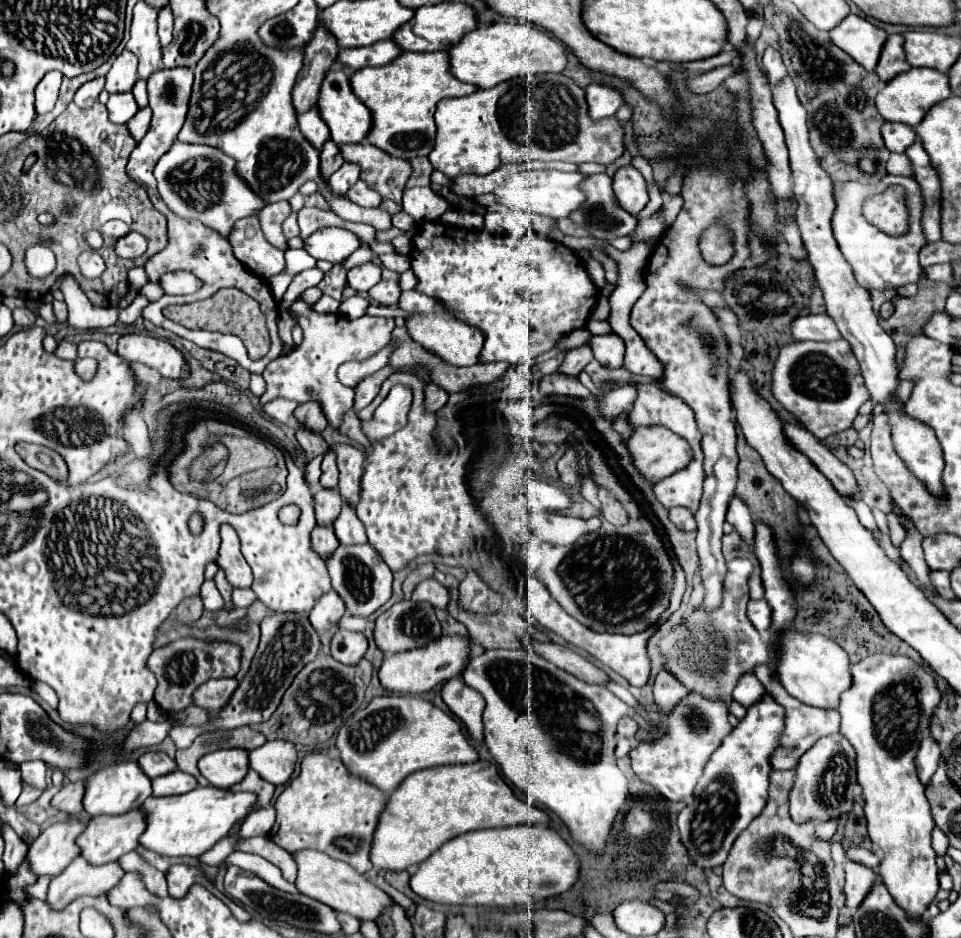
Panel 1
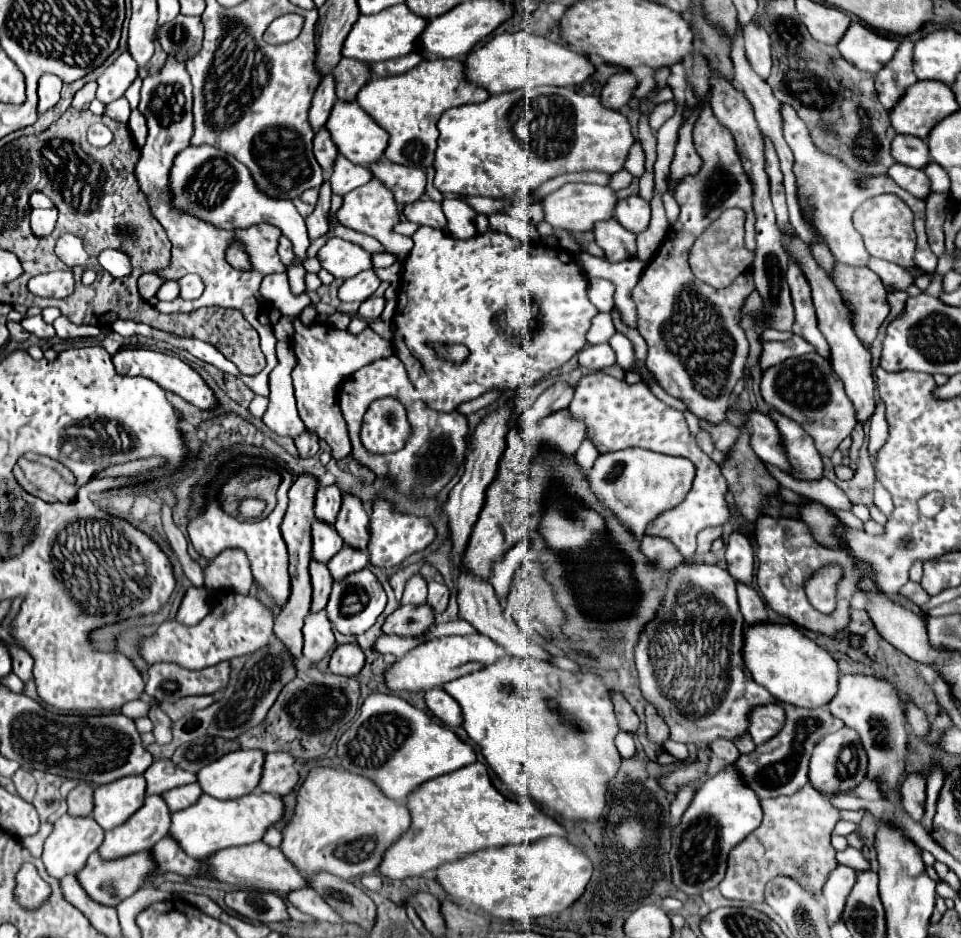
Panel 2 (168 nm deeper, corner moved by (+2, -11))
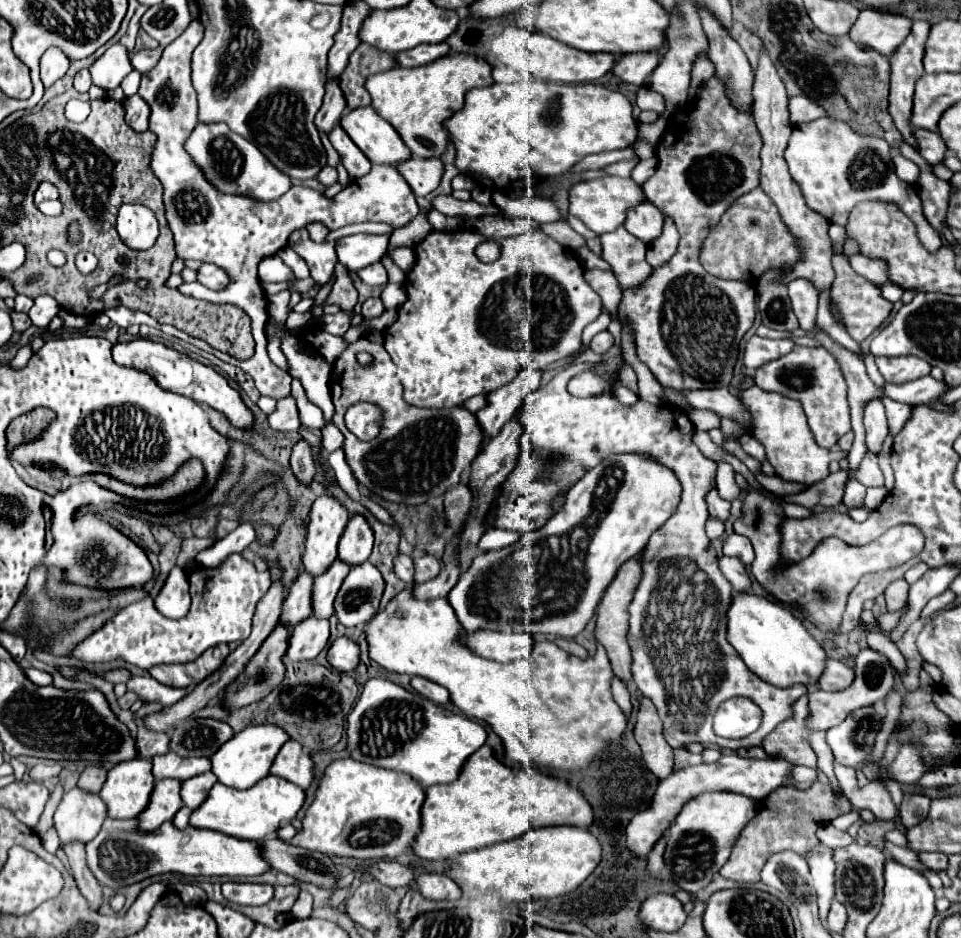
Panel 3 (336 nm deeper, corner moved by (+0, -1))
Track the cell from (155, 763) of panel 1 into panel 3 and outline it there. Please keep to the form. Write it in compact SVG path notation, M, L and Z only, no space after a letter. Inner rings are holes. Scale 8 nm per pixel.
M175 753L155 755L153 759L153 775L155 779L167 779L175 777L179 781L191 779L199 773L205 773L211 769L211 761L207 757L195 757L195 759L183 759Z

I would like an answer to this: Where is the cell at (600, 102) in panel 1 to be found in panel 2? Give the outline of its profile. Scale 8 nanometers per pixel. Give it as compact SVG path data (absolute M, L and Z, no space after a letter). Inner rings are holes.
M625 71L625 73L617 73L613 75L603 91L601 91L601 105L605 109L611 109L611 111L619 111L623 105L627 105L627 101L631 99L633 95L633 87L637 85L635 81L635 75L631 71Z

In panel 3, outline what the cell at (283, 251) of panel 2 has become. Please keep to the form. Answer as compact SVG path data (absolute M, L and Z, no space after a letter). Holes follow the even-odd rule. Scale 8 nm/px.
M291 247L279 251L277 255L291 267L291 271L293 271L293 275L295 275L297 279L307 279L307 277L309 277L309 267L307 267L307 263L303 263L303 259L301 259Z

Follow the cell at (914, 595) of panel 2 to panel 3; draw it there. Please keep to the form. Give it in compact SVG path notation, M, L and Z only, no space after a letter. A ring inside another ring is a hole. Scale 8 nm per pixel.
M905 579L901 581L893 581L887 585L885 589L885 603L887 603L887 611L893 613L893 611L899 611L905 601L907 601L907 593L909 593L909 583Z

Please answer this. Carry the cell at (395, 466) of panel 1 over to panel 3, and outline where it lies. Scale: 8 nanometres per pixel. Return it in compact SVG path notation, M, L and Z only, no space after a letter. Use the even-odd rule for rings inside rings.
M357 403L347 409L345 423L351 433L367 441L367 439L373 439L375 433L379 433L379 417L381 417L381 411L377 405Z

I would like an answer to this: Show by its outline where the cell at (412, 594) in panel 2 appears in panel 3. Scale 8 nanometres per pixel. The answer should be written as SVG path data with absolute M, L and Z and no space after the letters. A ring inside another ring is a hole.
M397 553L393 557L393 565L395 565L395 575L405 581L405 583L413 583L413 563L411 563L411 557L409 555L403 555L403 553Z

